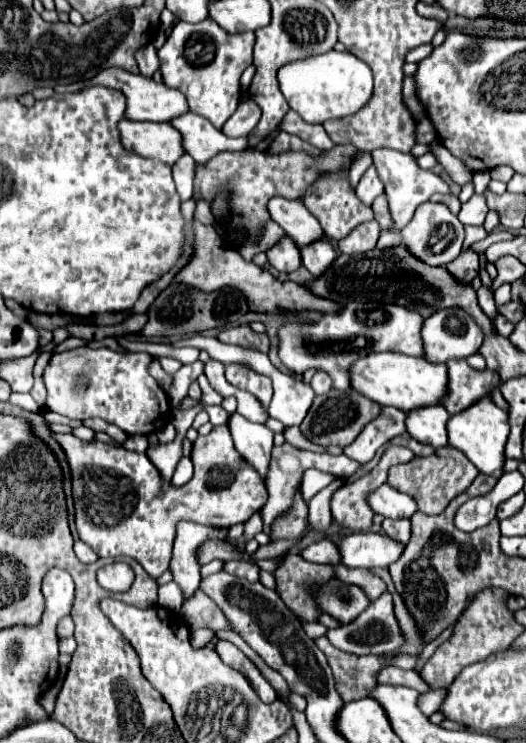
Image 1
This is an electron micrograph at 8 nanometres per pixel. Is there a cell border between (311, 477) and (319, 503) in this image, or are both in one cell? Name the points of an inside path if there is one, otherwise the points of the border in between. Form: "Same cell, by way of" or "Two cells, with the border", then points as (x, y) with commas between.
Two cells, with the border (308, 503), (313, 495), (331, 485), (338, 478)

